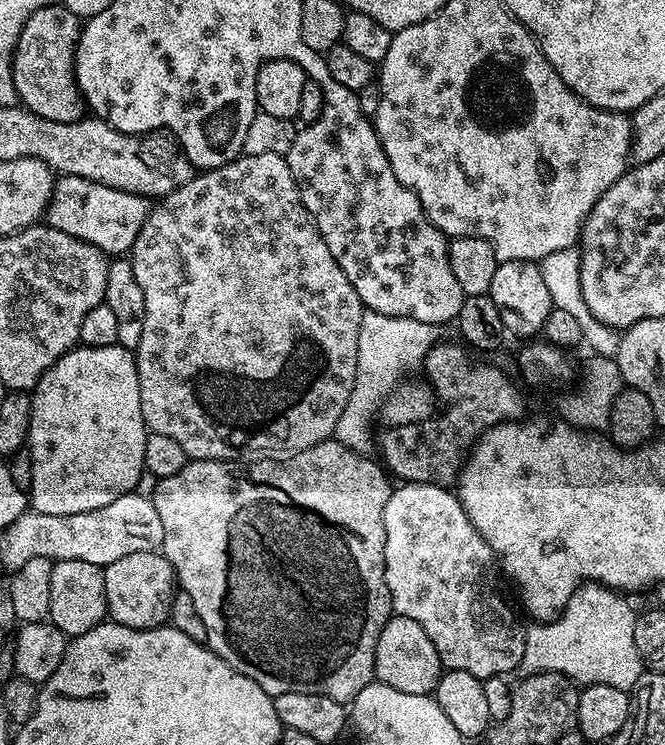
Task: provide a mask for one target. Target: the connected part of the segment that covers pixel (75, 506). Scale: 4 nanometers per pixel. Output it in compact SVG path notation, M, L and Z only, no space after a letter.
M77 346L68 352L48 372L40 376L32 398L32 490L30 508L42 514L82 514L102 506L137 487L136 476L143 477L144 437L142 402L136 387L136 357L129 349L86 348Z

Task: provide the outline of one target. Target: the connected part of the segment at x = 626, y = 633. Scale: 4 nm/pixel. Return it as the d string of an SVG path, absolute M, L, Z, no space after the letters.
M585 582L577 588L575 594L570 598L570 602L564 608L564 611L556 617L555 620L547 622L536 622L525 631L524 637L526 638L526 650L522 650L522 662L518 669L521 677L533 676L539 672L557 672L563 676L571 678L577 685L587 686L589 684L601 684L602 686L618 686L625 690L635 689L636 685L640 683L641 676L644 675L646 669L644 663L640 660L638 654L638 646L634 646L634 626L636 625L636 617L638 615L637 609L632 609L632 604L627 595L621 594L617 589L605 588L602 584L595 582Z

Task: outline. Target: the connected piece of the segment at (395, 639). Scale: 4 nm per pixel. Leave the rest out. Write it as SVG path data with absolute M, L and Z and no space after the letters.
M395 614L389 616L386 626L382 626L382 634L378 634L375 679L386 686L394 686L394 690L426 696L435 693L436 683L441 675L442 665L438 650L434 650L430 634L426 634L426 630L422 630L422 626L414 622L414 618Z

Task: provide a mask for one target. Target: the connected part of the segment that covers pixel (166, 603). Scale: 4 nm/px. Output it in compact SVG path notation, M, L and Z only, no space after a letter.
M163 551L126 554L118 562L103 565L106 602L111 623L131 628L159 628L169 623L172 598L178 591L176 574Z

